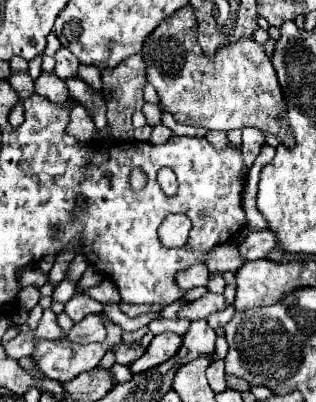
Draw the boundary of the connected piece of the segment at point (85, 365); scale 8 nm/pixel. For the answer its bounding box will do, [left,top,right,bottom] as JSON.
[32,312,124,382]

